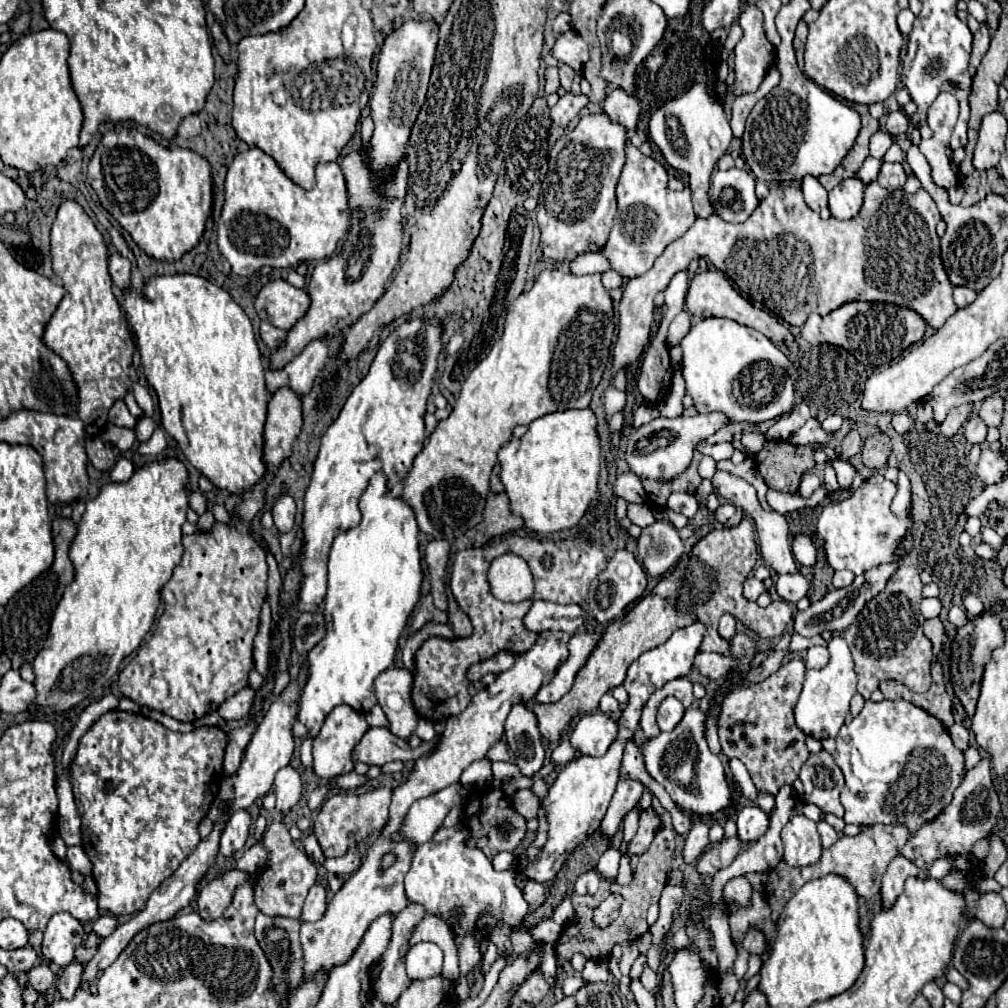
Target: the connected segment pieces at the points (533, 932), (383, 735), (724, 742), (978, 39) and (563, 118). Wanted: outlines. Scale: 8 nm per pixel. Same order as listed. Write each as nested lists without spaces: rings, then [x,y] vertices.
[[[541,920],[537,926],[531,926],[527,928],[527,934],[535,940],[541,940],[541,942],[549,942],[549,944],[555,944],[555,940],[559,940],[563,928],[559,924],[555,924],[553,920]]]
[[[369,728],[361,742],[353,748],[351,758],[369,766],[383,766],[391,760],[417,760],[423,752],[427,752],[427,748],[431,748],[431,744],[421,744],[415,750],[405,740],[393,736],[387,728]]]
[[[793,658],[767,680],[737,688],[723,700],[719,714],[719,742],[723,754],[727,758],[739,758],[747,766],[753,784],[761,792],[777,794],[783,784],[793,784],[795,776],[799,776],[801,766],[809,758],[809,752],[805,748],[807,736],[799,732],[793,716],[795,700],[799,700],[803,686],[803,676],[805,662],[801,658]]]
[[[973,16],[967,18],[967,26],[969,26],[971,34],[973,34],[973,54],[971,54],[969,72],[975,74],[975,70],[977,70],[979,62],[981,62],[983,54],[985,54],[987,48],[989,48],[989,32],[987,32],[987,26],[981,24],[981,22],[977,22]]]
[[[567,92],[563,98],[559,98],[559,102],[551,108],[551,120],[555,126],[567,128],[571,124],[571,120],[575,120],[579,116],[579,110],[585,108],[589,102],[587,96],[579,94],[573,96],[571,92]]]

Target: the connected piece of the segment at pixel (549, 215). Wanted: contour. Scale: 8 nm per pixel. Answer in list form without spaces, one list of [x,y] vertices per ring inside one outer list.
[[[599,112],[599,114],[581,116],[575,130],[561,136],[555,142],[549,154],[549,174],[543,180],[543,188],[537,204],[537,222],[541,228],[541,250],[547,260],[571,262],[577,254],[597,252],[607,242],[607,236],[611,232],[611,224],[617,212],[615,184],[625,164],[625,140],[627,140],[625,134],[627,134],[625,126],[611,122],[605,112]]]

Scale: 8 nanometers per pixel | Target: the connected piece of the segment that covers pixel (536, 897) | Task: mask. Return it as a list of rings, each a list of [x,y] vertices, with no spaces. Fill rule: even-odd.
[[[527,880],[525,888],[523,888],[523,896],[531,908],[537,908],[545,902],[545,888],[543,888],[543,884],[539,884],[535,880]]]

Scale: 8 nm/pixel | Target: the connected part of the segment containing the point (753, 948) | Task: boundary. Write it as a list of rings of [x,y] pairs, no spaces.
[[[749,928],[747,931],[743,940],[743,946],[750,955],[760,956],[762,963],[769,957],[769,954],[765,950],[765,936],[761,931],[755,928]]]

